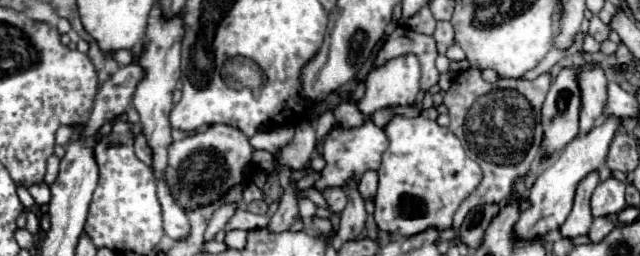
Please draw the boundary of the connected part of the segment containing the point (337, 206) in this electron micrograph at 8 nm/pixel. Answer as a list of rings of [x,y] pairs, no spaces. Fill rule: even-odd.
[[[326,188],[326,190],[322,190],[322,196],[328,202],[332,212],[340,214],[344,210],[344,206],[346,206],[346,194],[342,192],[342,188]]]

